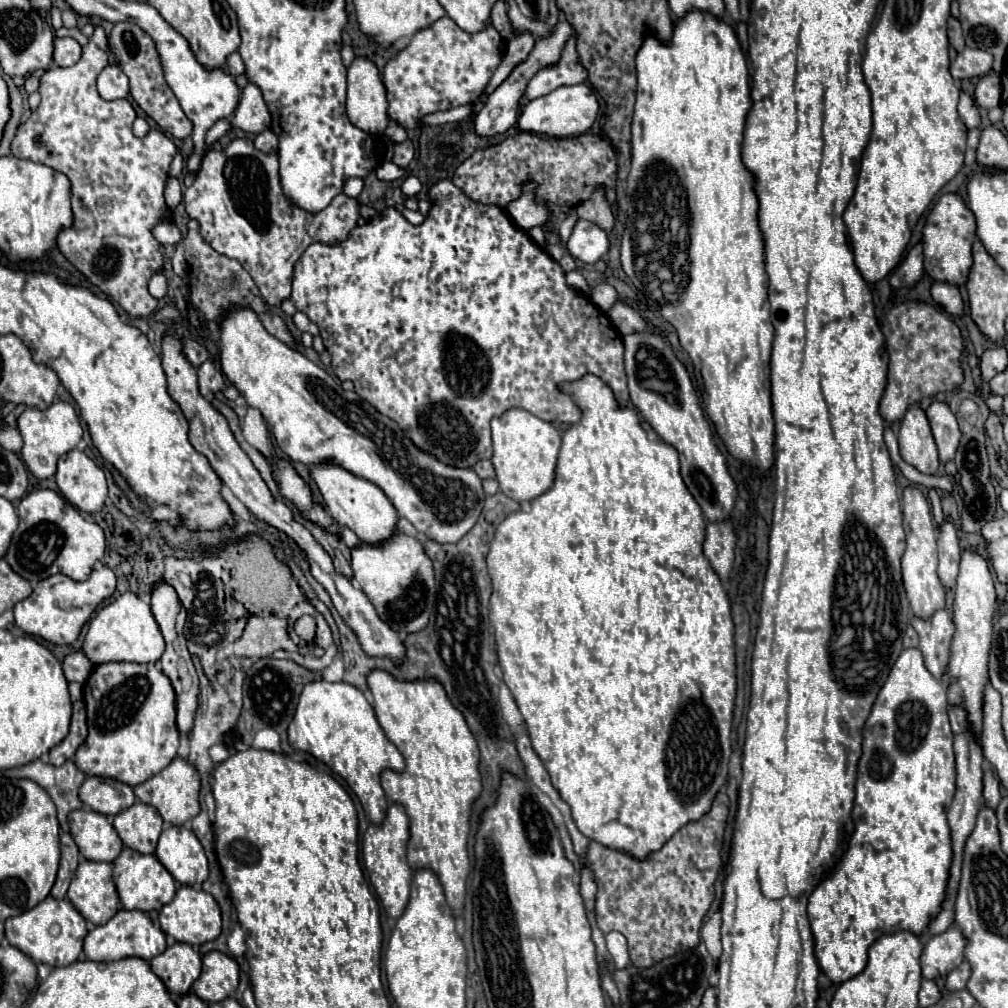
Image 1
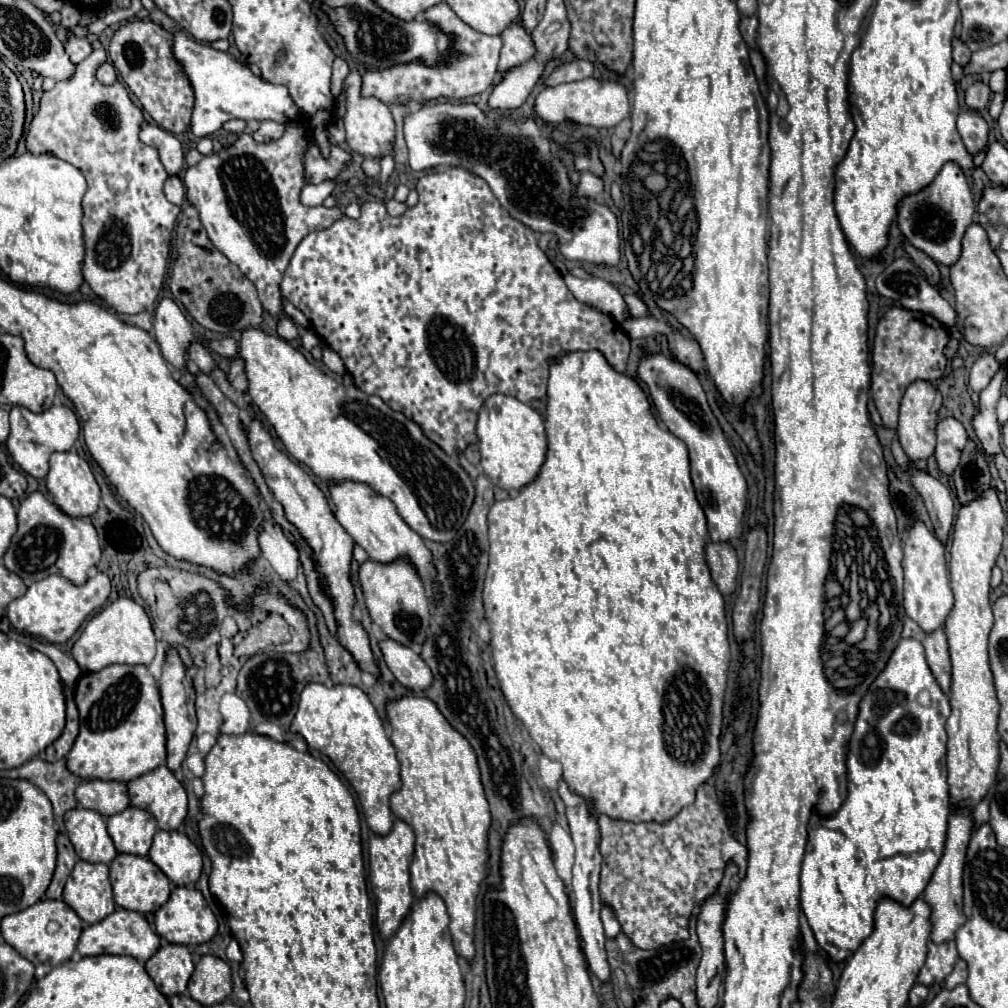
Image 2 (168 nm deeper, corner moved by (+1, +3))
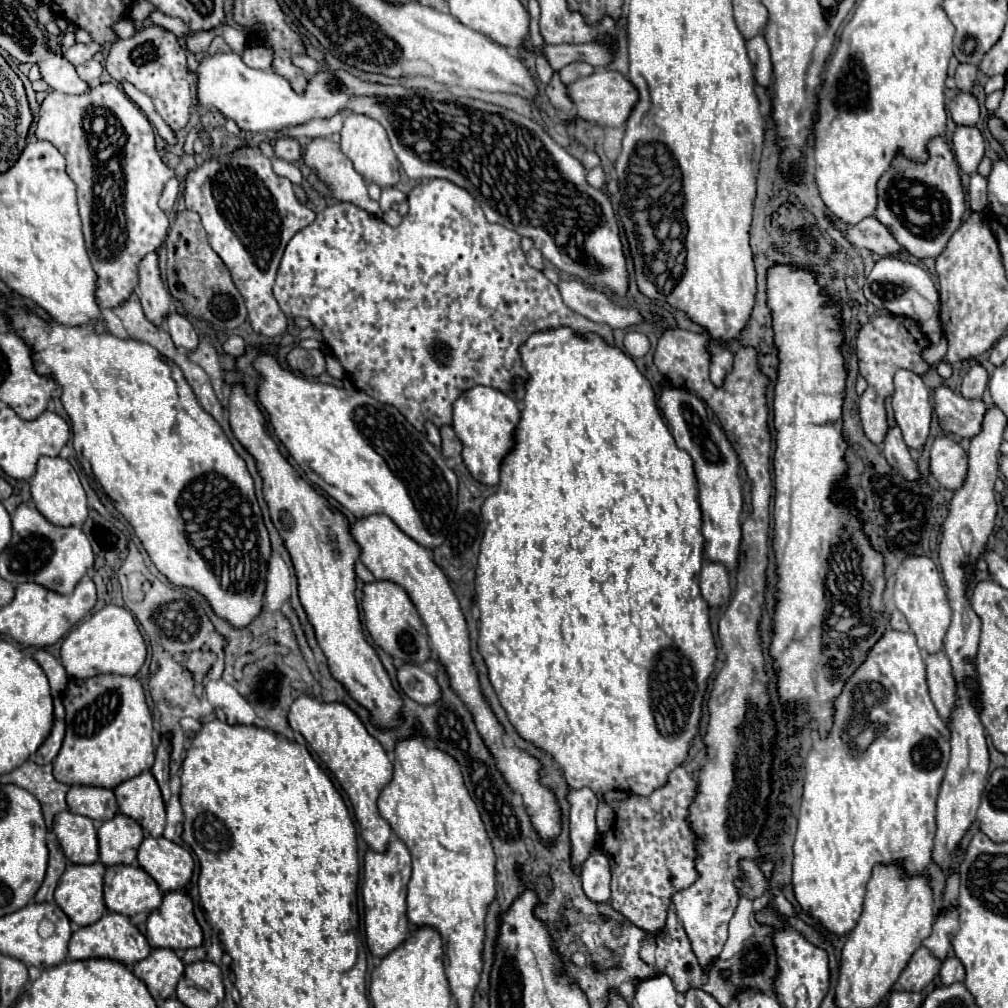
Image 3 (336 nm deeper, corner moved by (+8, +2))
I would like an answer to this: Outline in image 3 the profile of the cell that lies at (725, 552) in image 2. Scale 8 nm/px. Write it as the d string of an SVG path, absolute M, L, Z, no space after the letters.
M704 561L700 571L700 591L710 607L720 607L730 601L730 579L728 569L722 563Z

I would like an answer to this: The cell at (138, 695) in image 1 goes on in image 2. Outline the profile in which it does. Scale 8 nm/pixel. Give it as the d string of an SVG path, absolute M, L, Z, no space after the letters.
M111 664L99 672L81 674L75 686L75 704L79 708L79 736L67 754L67 768L83 780L119 780L129 782L157 766L165 764L165 724L161 696L155 680L145 666Z

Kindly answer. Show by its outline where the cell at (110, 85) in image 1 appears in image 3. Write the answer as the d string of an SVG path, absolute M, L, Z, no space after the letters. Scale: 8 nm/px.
M90 59L90 61L82 63L82 65L78 65L76 71L78 71L80 79L84 79L86 83L98 83L98 79L100 79L104 69L102 69L102 65L96 59Z

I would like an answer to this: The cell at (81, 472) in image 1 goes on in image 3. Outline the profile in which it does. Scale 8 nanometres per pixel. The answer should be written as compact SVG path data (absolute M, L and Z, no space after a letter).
M40 457L36 475L30 483L30 493L36 509L54 525L80 527L88 517L88 499L80 483L80 477L76 469L70 465L70 461L62 457Z

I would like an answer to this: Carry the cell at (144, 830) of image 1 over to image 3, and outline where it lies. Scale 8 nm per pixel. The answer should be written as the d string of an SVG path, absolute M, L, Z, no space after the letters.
M118 813L110 821L104 821L98 829L100 861L104 865L132 865L142 839L144 829L138 825L138 821Z

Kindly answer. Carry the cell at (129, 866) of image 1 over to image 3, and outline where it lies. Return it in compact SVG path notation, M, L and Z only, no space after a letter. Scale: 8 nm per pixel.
M110 865L104 875L104 901L110 911L132 917L158 909L162 891L142 867Z

